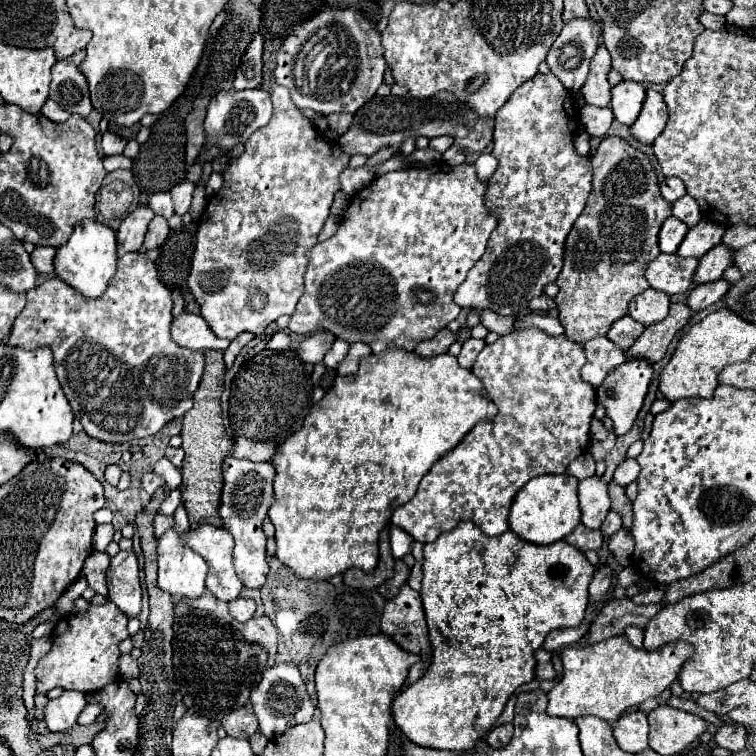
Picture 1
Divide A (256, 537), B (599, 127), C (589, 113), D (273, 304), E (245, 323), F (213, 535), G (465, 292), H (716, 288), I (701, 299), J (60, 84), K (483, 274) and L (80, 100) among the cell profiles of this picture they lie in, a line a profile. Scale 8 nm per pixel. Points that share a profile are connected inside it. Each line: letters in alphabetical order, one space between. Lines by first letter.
A
B C
D E
F
G K
H I
J L

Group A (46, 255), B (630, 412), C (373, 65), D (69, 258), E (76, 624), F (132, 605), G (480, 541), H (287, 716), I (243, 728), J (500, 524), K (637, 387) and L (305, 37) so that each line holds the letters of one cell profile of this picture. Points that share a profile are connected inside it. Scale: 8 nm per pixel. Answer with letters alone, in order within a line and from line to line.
A
B K
C L
D
E
F
G
H
I
J

